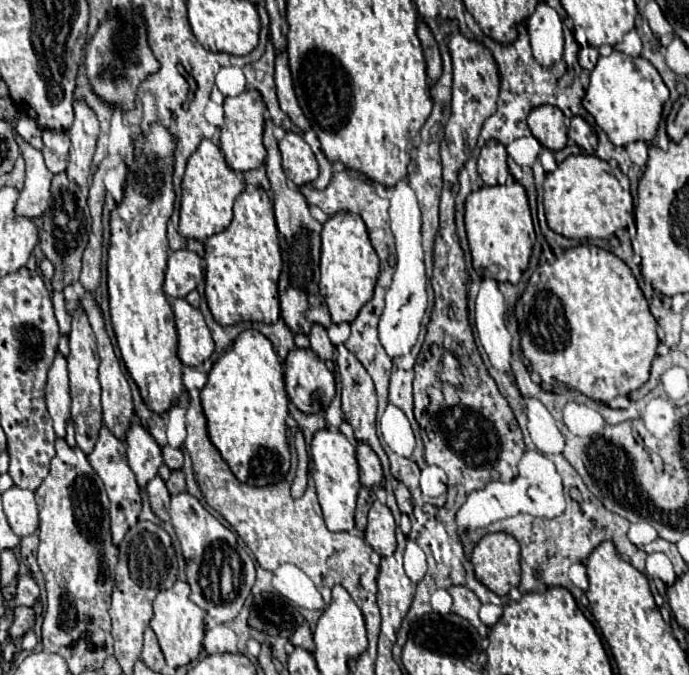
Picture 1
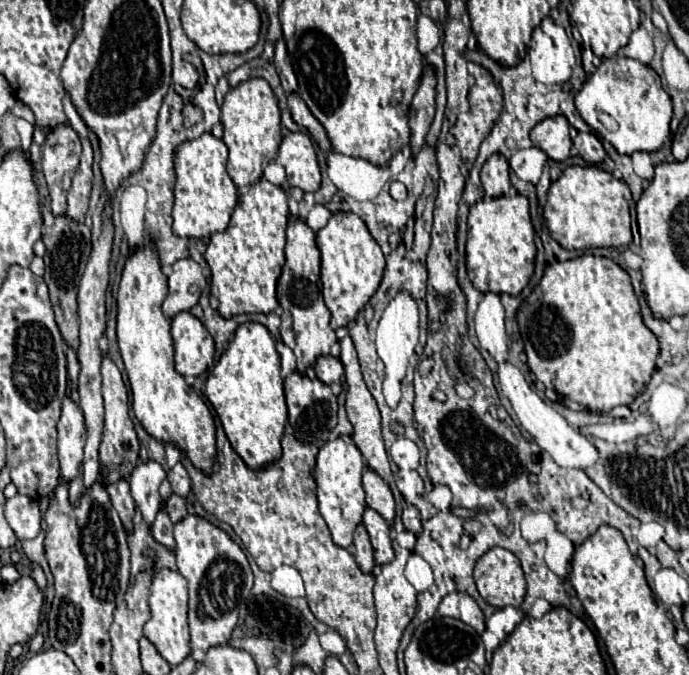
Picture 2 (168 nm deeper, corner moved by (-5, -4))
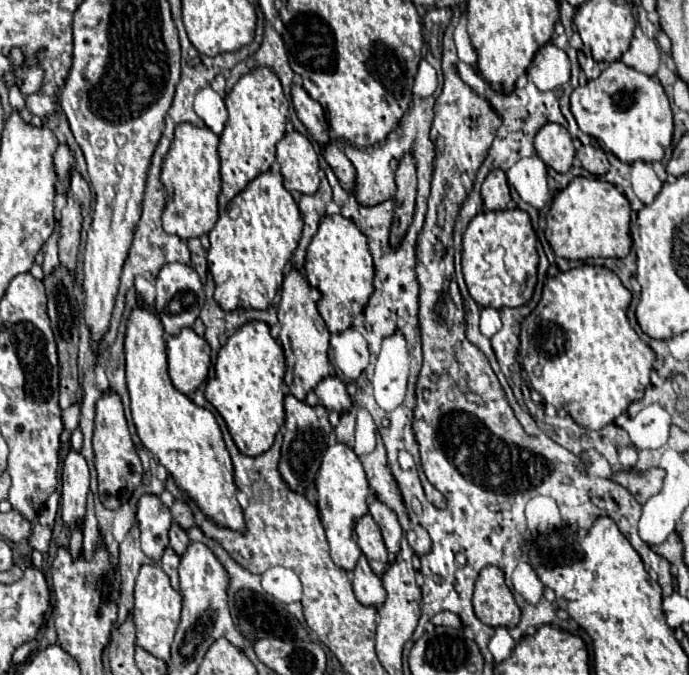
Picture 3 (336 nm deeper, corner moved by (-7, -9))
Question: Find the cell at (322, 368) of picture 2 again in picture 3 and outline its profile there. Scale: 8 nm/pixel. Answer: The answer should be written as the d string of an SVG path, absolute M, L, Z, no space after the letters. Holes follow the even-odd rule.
M336 375L332 377L326 377L318 383L318 387L314 389L320 403L326 407L326 409L336 409L338 413L344 413L350 409L352 405L352 399L346 391L346 385L342 379L338 379Z

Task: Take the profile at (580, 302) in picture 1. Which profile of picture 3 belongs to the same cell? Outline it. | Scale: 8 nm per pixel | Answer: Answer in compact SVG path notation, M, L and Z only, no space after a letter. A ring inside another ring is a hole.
M580 265L550 277L544 283L536 309L520 323L520 355L532 387L544 395L546 403L556 409L566 409L576 423L588 429L602 429L612 423L630 403L644 397L650 383L656 353L638 337L628 321L630 301L632 293L614 271L598 265ZM534 367L540 367L540 375L534 373Z

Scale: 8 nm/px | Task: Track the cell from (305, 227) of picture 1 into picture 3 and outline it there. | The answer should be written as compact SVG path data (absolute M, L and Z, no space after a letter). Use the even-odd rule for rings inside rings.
M290 267L280 287L280 293L282 293L278 303L280 345L286 355L286 377L290 381L288 387L296 399L304 401L308 391L312 391L320 379L330 375L330 359L328 359L330 331L318 313L318 301L322 299L322 295L308 283L306 275L300 269Z

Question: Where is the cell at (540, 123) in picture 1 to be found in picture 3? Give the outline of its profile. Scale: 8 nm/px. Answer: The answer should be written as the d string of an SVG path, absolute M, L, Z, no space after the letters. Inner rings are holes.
M556 123L544 125L534 139L538 157L558 173L566 173L574 161L574 145L570 133Z

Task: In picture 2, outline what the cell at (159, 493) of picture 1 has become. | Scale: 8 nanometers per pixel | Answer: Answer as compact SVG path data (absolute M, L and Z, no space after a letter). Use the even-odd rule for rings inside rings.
M160 510L158 516L156 516L156 522L154 522L154 526L152 526L152 536L154 536L154 540L156 540L158 544L166 546L170 552L176 550L174 536L172 536L172 522L170 522L170 518L166 516L164 510Z

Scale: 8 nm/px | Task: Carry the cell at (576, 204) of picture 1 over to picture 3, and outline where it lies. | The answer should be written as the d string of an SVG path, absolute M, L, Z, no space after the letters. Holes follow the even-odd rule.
M574 177L568 187L558 191L552 199L550 211L546 215L546 239L552 247L552 251L564 259L572 261L586 261L596 257L626 257L632 239L630 239L630 203L624 193L620 193L612 183L598 179L598 177Z

